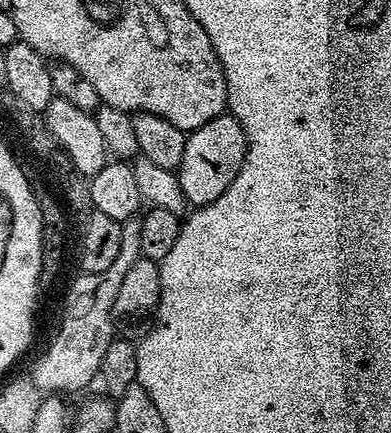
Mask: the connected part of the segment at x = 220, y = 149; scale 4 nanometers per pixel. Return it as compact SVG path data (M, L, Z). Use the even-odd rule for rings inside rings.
M220 114L215 120L207 120L203 128L188 131L183 160L175 171L186 203L196 208L219 200L219 196L223 196L223 192L231 188L244 159L245 133L239 120L235 120L232 114Z

